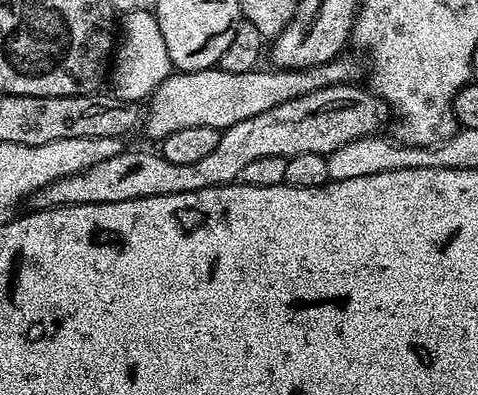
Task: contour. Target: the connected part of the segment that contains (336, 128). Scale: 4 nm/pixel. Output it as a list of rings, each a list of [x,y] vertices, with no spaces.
[[[355,83],[350,84],[335,84],[329,88],[323,88],[322,90],[314,90],[310,94],[306,94],[302,98],[294,98],[290,102],[282,102],[282,106],[274,106],[274,110],[266,110],[266,114],[254,114],[254,118],[246,118],[246,122],[234,122],[234,126],[223,129],[220,133],[220,141],[218,146],[214,146],[214,151],[211,154],[206,154],[206,158],[202,158],[199,162],[185,162],[182,166],[178,162],[170,162],[164,156],[152,152],[131,152],[131,150],[125,150],[114,154],[114,158],[106,158],[102,162],[94,162],[94,166],[90,166],[86,170],[82,170],[78,174],[70,174],[66,178],[58,178],[54,182],[50,182],[44,188],[38,189],[32,193],[30,197],[30,204],[33,209],[39,210],[41,208],[65,208],[67,204],[105,204],[106,202],[130,202],[134,198],[154,198],[155,196],[161,196],[162,194],[186,194],[190,190],[202,190],[203,188],[209,188],[210,186],[218,186],[219,184],[231,184],[239,181],[240,171],[242,166],[246,166],[246,162],[254,162],[254,158],[266,158],[267,156],[286,156],[290,157],[294,154],[322,154],[328,157],[334,150],[338,150],[338,146],[346,146],[346,142],[354,142],[358,138],[363,136],[370,136],[381,131],[380,128],[387,120],[390,120],[390,109],[379,96],[376,96],[367,87],[361,86],[361,88]]]

